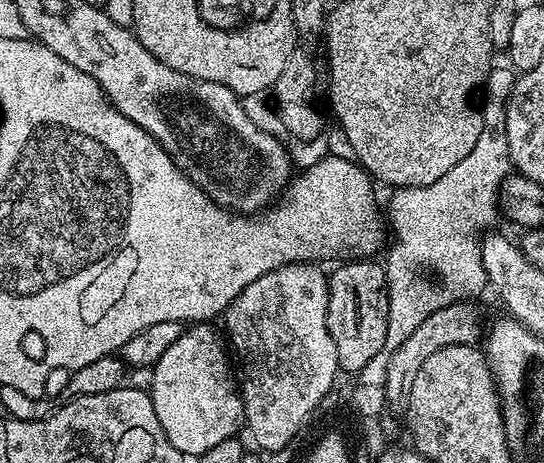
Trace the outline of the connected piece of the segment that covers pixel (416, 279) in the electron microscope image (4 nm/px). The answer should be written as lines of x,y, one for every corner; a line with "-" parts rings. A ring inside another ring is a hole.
496,65
490,69
489,75
485,80
483,87
483,95
485,94
486,102
481,106
481,115
484,120
483,132
480,133
478,143
475,144
471,152
467,154
457,164
455,167
451,168
451,171
445,173
435,180
433,184
425,186
406,186
398,187
392,191
392,198
389,202
389,210
387,206
387,216
389,219
390,229
395,232
395,240
391,242
391,245
386,251
383,265
385,268
385,283
388,288
388,318
387,318
387,336
384,338
384,346
379,353
376,353
375,356
371,358
370,363
367,364
366,368
363,368
360,373
357,375
358,383
360,384
371,384
382,386
386,380
387,374
387,364
390,363
391,356
394,355
395,351
398,350
399,346
403,344
403,341
407,340
408,336
411,336
411,333
415,332
416,328
419,328
423,320
431,314
431,312
437,311
440,307
449,306
453,302
459,301
468,301
473,299
472,297
481,293
483,288
486,289
488,285
488,278
486,276
486,270
483,268
482,262
482,252
481,252
481,237
492,227
490,226
496,218
499,218
500,213
500,192
501,186
505,182
505,179
508,178
510,172
512,171
513,165
510,160
510,146
507,144
507,134
506,134
506,122
505,122
505,102
510,96
510,92
513,90
513,86
516,82
517,74
512,67
-
420,270
434,270
437,278
437,284
425,280
420,274

